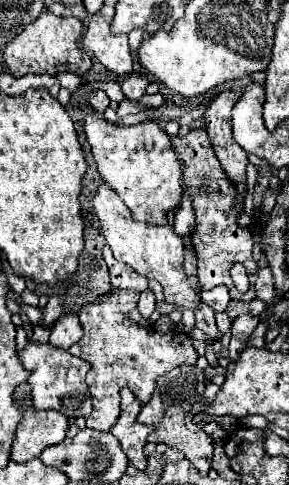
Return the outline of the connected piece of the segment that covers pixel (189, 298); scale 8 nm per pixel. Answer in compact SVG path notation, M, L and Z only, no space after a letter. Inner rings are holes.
M103 181L97 183L97 191L93 195L93 211L101 223L105 241L109 243L117 261L131 265L137 273L141 273L147 279L157 279L163 285L167 303L175 303L177 307L187 307L187 309L195 309L199 305L199 297L185 281L185 271L181 267L183 241L179 235L175 235L173 225L169 221L159 225L147 225L147 223L135 221L131 217L131 211L119 199L119 195L111 191L111 187L103 185Z

